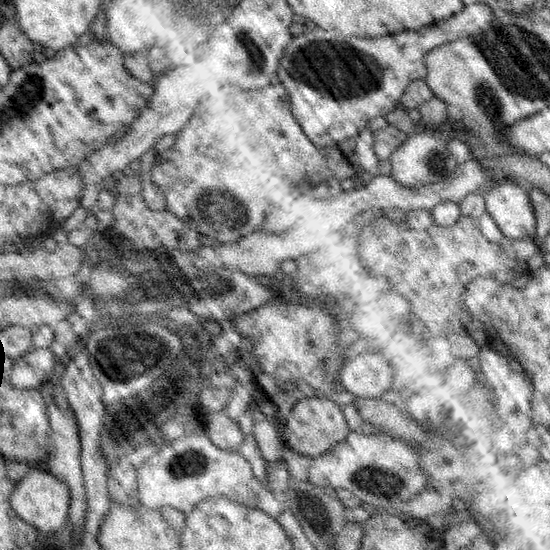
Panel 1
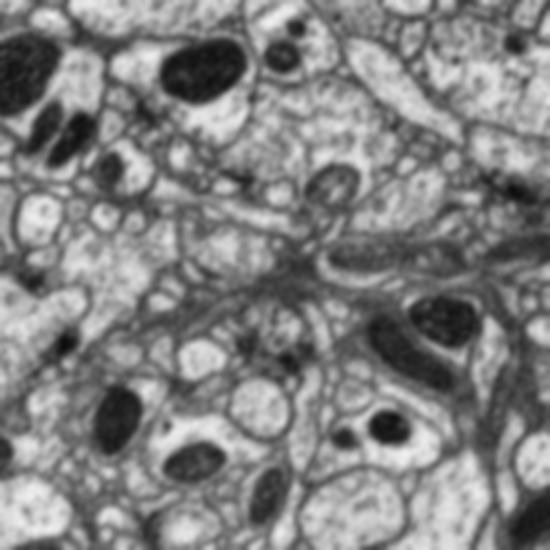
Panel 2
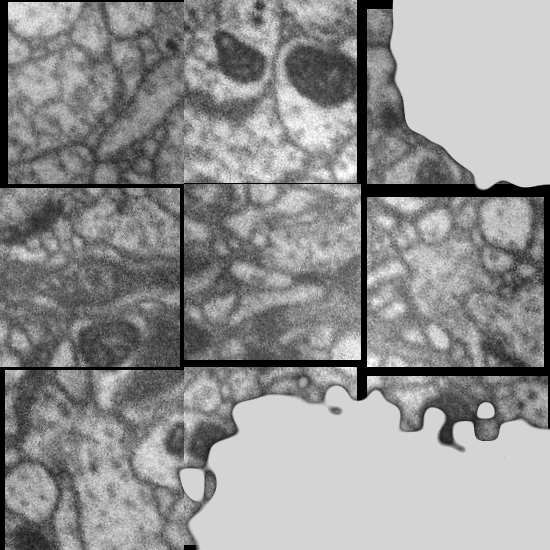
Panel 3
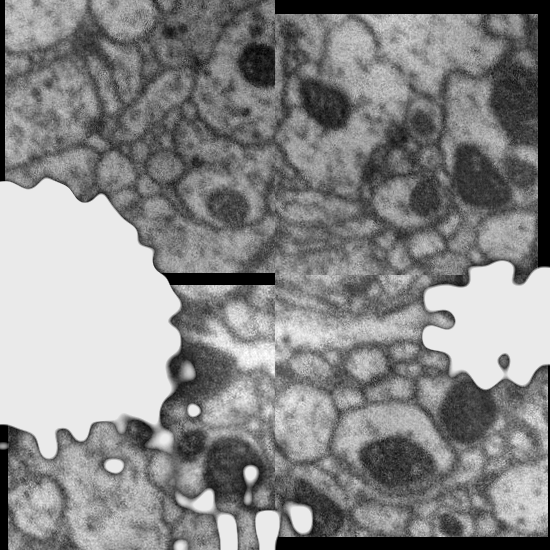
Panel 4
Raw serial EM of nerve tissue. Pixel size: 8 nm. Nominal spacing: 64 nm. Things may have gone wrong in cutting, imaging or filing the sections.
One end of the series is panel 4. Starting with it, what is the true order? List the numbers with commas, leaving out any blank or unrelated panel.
4, 3, 2, 1

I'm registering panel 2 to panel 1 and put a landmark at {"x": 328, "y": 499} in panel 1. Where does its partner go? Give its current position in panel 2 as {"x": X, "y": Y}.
{"x": 252, "y": 478}

